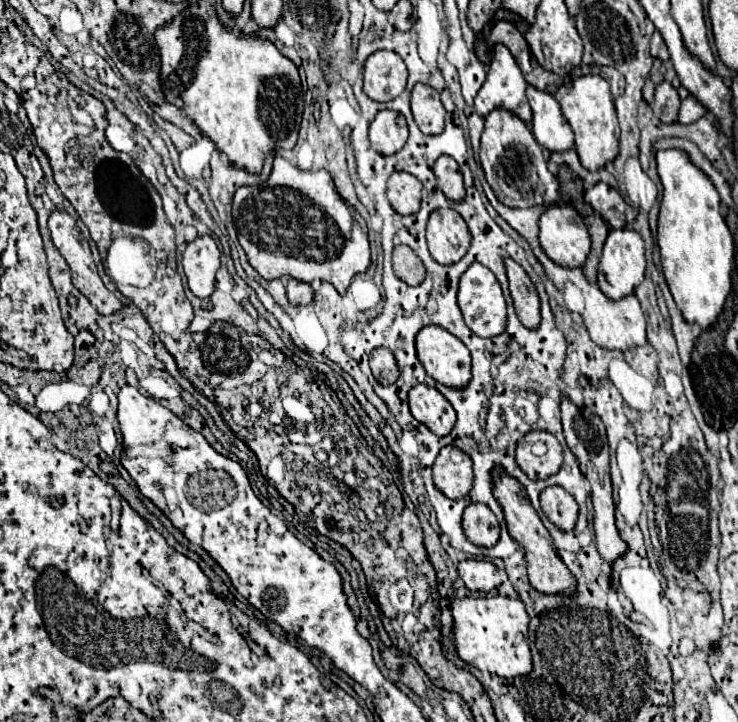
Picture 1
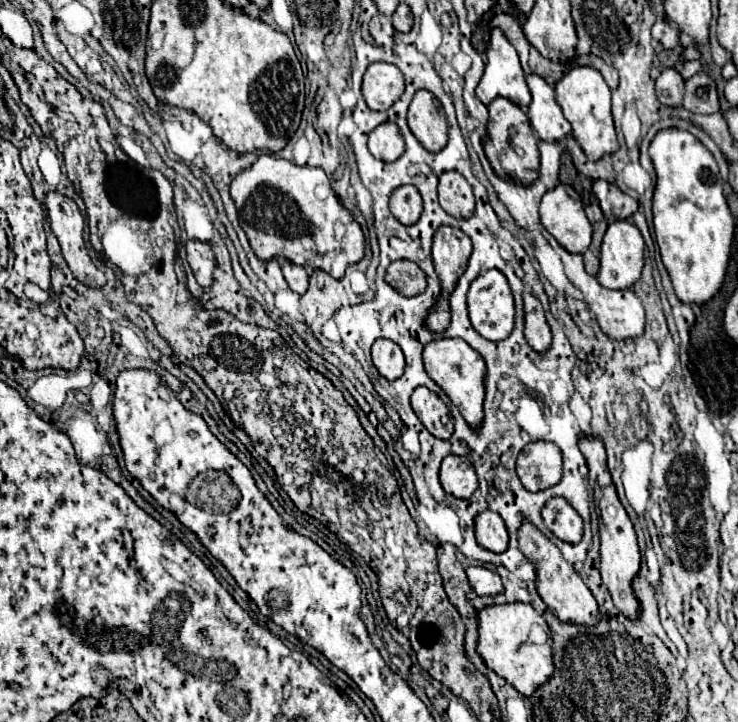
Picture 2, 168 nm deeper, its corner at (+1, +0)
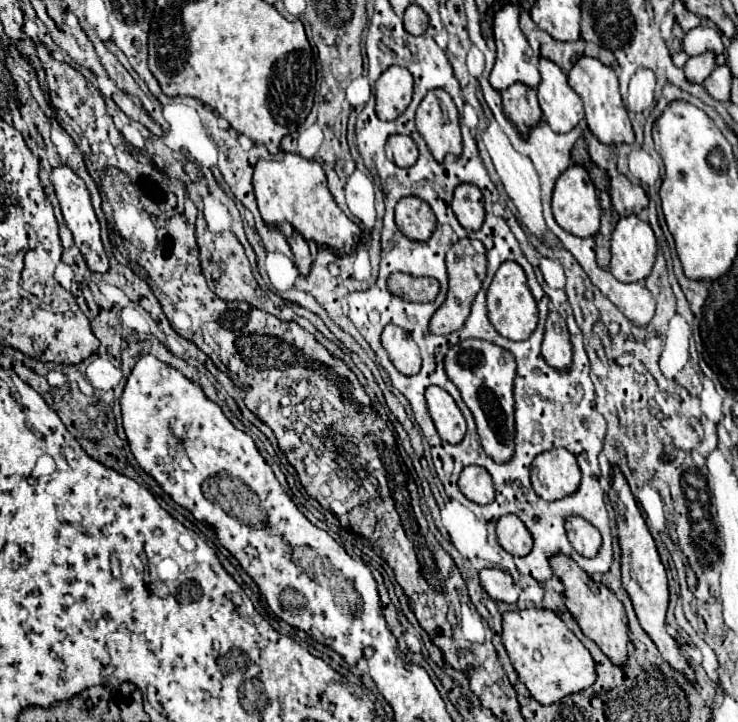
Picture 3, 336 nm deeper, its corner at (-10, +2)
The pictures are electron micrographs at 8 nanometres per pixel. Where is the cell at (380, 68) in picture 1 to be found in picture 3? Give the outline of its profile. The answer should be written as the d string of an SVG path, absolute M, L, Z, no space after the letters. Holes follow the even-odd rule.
M393 65L381 73L375 83L375 111L381 121L397 119L407 105L411 103L413 95L413 77L405 67Z

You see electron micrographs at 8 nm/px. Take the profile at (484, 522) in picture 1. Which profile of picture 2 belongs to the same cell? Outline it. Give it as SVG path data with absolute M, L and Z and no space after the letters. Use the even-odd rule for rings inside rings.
M480 511L480 515L476 515L474 533L476 533L478 545L488 551L502 553L508 547L506 525L502 517L496 515L494 511Z

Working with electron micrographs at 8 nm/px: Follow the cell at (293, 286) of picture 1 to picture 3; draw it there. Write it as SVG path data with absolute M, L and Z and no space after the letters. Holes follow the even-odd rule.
M293 231L291 239L289 239L289 245L291 245L291 251L295 255L295 265L297 265L299 273L301 275L307 275L309 269L311 269L311 251L309 251L307 241L303 239L301 233L295 233Z

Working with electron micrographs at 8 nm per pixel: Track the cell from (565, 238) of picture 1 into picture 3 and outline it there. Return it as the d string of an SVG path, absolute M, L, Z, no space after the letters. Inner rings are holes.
M571 165L567 167L561 175L559 181L555 183L553 189L553 217L555 221L569 233L577 235L577 237L591 237L599 231L599 217L601 217L601 205L597 199L597 191L593 181L589 179L585 167L581 165Z

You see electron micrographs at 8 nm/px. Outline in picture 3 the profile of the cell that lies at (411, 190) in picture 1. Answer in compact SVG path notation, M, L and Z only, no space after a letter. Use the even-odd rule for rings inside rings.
M403 197L395 207L395 225L411 241L427 241L435 229L431 207L419 197Z

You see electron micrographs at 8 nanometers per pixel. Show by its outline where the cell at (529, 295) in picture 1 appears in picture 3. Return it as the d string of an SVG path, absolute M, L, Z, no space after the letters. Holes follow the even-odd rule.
M551 311L547 325L545 325L545 339L541 345L541 355L557 371L567 371L571 369L573 361L573 345L569 341L569 331L565 319Z

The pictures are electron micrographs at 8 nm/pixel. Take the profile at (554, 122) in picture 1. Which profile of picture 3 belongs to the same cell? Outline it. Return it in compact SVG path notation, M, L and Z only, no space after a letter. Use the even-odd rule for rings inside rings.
M551 59L539 61L541 83L537 85L539 105L545 121L557 133L571 131L583 119L583 103L579 95L569 87L565 71Z

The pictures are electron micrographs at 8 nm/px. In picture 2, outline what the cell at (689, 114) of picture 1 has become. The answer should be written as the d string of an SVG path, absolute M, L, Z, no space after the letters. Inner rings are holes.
M696 73L686 81L686 95L682 107L690 113L710 115L720 109L716 83L706 73Z

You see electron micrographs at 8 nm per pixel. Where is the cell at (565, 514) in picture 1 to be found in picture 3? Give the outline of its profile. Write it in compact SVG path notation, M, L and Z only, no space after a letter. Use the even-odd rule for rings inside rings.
M583 517L567 519L567 535L573 549L583 557L595 557L601 549L601 533Z

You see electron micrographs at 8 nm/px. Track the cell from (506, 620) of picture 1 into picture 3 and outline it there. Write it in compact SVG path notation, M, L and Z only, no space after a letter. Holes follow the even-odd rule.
M523 609L503 615L503 645L519 679L541 705L581 693L595 683L595 661L589 649L549 609Z

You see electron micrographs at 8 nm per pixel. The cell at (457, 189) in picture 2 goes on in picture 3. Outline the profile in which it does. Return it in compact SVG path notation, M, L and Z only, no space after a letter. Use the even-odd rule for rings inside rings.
M459 185L453 197L453 213L469 233L479 231L485 217L481 191L475 185Z

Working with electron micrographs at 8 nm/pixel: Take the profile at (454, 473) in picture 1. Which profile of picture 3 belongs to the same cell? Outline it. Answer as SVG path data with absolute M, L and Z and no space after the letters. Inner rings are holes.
M465 467L459 475L459 489L469 501L477 505L489 505L495 499L491 475L483 467Z

